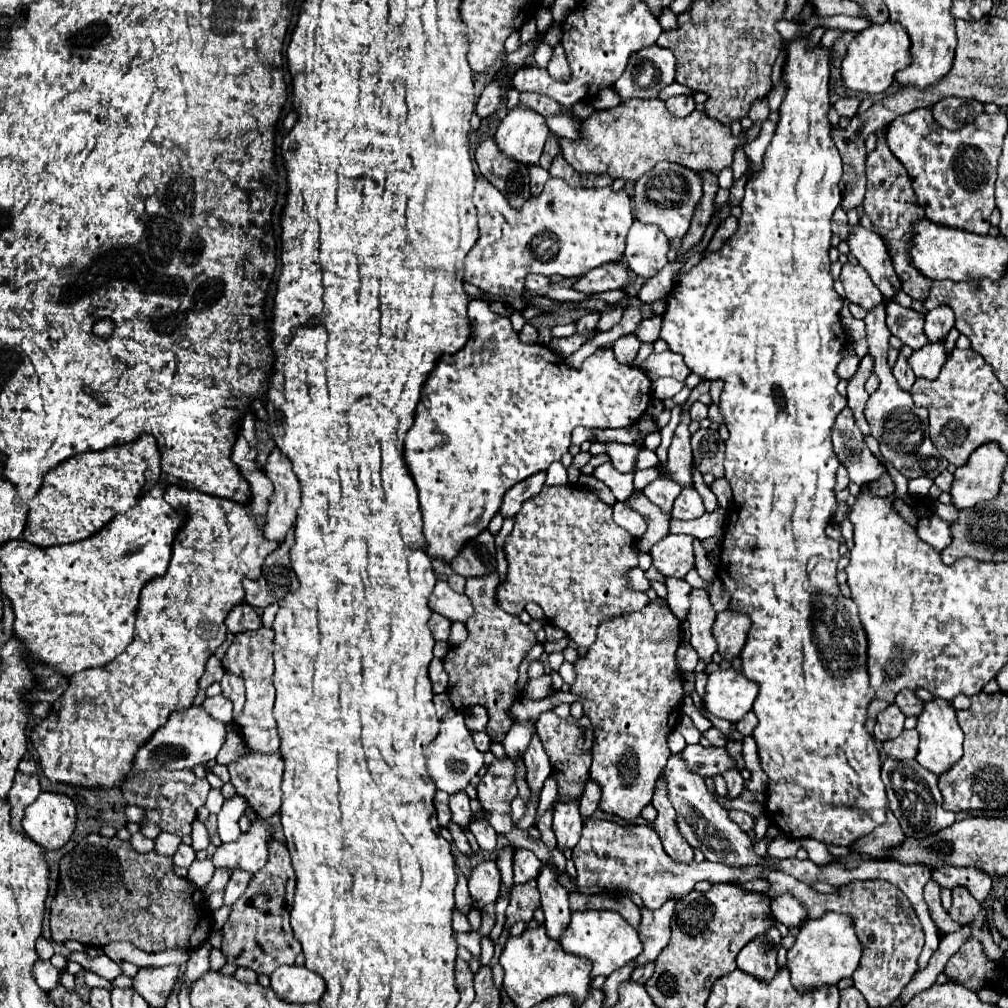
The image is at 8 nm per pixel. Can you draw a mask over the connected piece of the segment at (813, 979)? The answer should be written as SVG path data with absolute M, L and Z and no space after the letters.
M825 913L817 921L805 921L799 927L795 945L787 951L787 969L791 973L791 983L799 993L809 993L821 987L837 985L841 979L851 977L859 965L861 943L853 933L853 921L845 915Z

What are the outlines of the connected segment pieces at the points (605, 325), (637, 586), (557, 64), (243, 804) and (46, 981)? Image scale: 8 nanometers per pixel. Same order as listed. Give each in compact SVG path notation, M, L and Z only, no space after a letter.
M605 309L605 313L601 313L601 321L597 323L595 331L601 333L601 331L611 329L615 323L621 321L621 315L623 315L623 309Z
M635 567L635 569L629 571L629 581L631 581L631 587L633 587L635 591L649 591L649 589L651 589L645 573L643 573L639 567Z
M557 45L553 49L553 57L547 65L547 71L557 79L557 81L569 81L569 65L567 65L567 57L565 57L565 51L561 49L561 45Z
M235 795L233 799L225 801L221 813L217 815L217 823L219 823L219 837L223 843L235 841L241 835L241 829L237 825L239 817L243 817L247 811L247 801L239 795Z
M37 961L33 967L33 977L43 991L53 991L59 985L59 969L49 961Z

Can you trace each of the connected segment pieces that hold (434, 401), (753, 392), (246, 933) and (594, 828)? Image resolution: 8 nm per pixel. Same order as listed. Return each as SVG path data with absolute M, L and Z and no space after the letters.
M473 299L469 303L469 317L473 325L469 345L453 357L445 355L437 363L423 387L415 423L405 439L405 463L417 485L423 513L425 553L445 563L451 563L463 549L461 545L489 527L507 489L539 471L547 471L553 461L559 461L563 453L567 453L575 427L629 427L639 421L651 401L651 381L647 375L639 367L621 365L609 347L597 349L583 361L581 369L573 369L549 347L521 343L509 317L493 313L487 301Z
M807 37L787 41L787 63L783 67L783 79L787 81L787 93L779 107L779 123L777 123L773 141L769 143L765 157L763 157L763 171L757 173L751 181L747 181L745 197L741 201L743 213L739 217L739 227L735 235L731 235L719 251L709 253L705 259L701 259L701 263L695 265L691 271L687 271L677 281L673 291L667 295L667 311L663 313L661 339L667 341L673 353L683 355L685 365L699 377L703 379L715 377L715 379L725 381L719 407L721 407L721 413L725 415L725 423L729 429L729 441L725 449L725 479L731 483L733 501L729 505L727 531L721 543L717 575L727 587L727 591L731 593L729 609L747 613L753 619L751 631L747 635L747 643L741 651L741 661L743 661L743 673L759 685L759 695L753 705L753 713L757 715L759 723L753 731L753 739L759 749L761 769L769 777L769 787L767 787L767 797L765 797L767 819L789 837L797 837L797 839L811 837L811 839L823 841L825 845L851 845L857 839L869 835L875 827L885 823L887 795L885 795L885 785L881 781L879 751L873 743L873 737L865 729L867 707L875 699L875 693L869 685L869 673L867 673L867 637L859 621L855 603L841 595L841 589L835 577L837 561L839 561L839 543L825 535L825 527L829 525L837 509L837 497L833 493L833 487L835 487L835 473L837 473L839 461L831 445L831 429L833 429L835 417L847 405L847 399L839 395L837 391L837 383L839 383L837 365L841 361L841 349L847 345L847 335L839 321L839 311L843 307L843 301L835 293L833 277L829 273L829 265L831 265L829 247L831 247L831 235L833 235L831 215L835 213L841 201L837 185L839 185L843 171L841 171L841 157L837 153L837 147L833 145L833 139L829 139L829 131L831 131L831 123L827 119L829 51L821 47L807 51L805 45L807 45Z
M271 841L269 863L255 873L249 889L231 905L231 915L223 925L223 955L227 963L249 967L255 973L273 973L281 965L293 965L301 953L301 943L293 937L289 913L295 895L295 871L289 851L283 843Z
M585 821L583 833L579 843L573 847L573 857L575 857L575 867L577 867L577 883L581 887L603 887L607 891L633 891L639 893L647 909L659 909L667 899L673 895L685 895L693 889L693 885L703 879L709 879L711 883L727 883L727 881L751 881L757 877L757 873L749 873L749 869L727 869L727 865L713 865L704 860L701 863L679 863L673 861L663 845L661 839L657 839L657 833L653 831L651 825L627 825L621 827L613 821Z

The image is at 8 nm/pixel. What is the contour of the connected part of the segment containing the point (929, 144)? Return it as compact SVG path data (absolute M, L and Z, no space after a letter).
M917 109L915 113L891 121L885 139L891 153L907 169L917 203L925 209L929 221L985 235L991 227L989 215L995 209L993 185L997 179L997 157L1001 155L1005 129L1005 113L983 113L967 127L949 131L933 121L931 109Z

